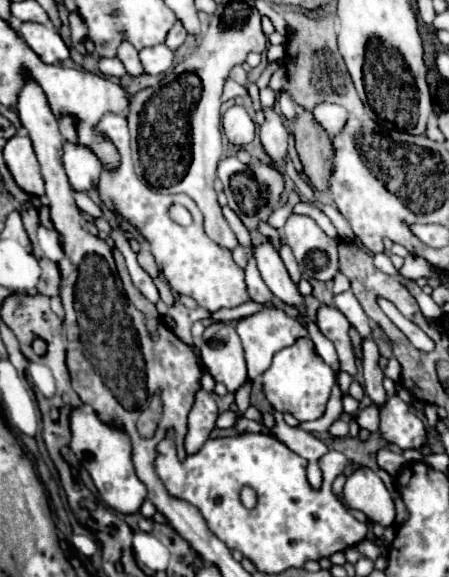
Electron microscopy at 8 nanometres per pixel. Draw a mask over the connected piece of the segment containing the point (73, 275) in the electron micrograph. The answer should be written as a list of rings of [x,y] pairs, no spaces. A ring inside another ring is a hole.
[[[24,73],[24,85],[18,93],[18,103],[16,103],[16,109],[18,109],[18,117],[22,121],[22,125],[28,129],[28,137],[32,139],[32,145],[34,145],[34,151],[38,155],[38,161],[40,161],[40,169],[42,177],[44,177],[46,193],[42,197],[42,205],[50,207],[50,215],[52,215],[52,221],[54,221],[54,227],[56,231],[60,233],[62,237],[62,249],[64,249],[64,259],[58,263],[60,265],[60,273],[62,273],[62,285],[60,285],[60,295],[74,295],[74,283],[78,279],[78,265],[82,263],[82,257],[84,255],[92,255],[100,253],[106,253],[106,255],[112,255],[112,249],[102,239],[90,235],[88,231],[82,229],[82,217],[80,217],[80,209],[76,207],[74,203],[74,197],[72,197],[72,187],[68,183],[68,177],[64,173],[64,167],[62,167],[62,135],[58,131],[58,123],[56,123],[56,117],[48,105],[48,99],[42,91],[42,87],[30,79],[26,73]]]

